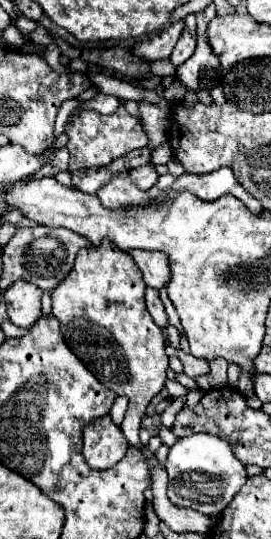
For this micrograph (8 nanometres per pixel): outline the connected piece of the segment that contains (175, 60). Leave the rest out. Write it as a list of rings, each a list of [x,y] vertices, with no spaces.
[[[183,31],[183,35],[179,37],[179,41],[177,41],[177,45],[169,57],[171,65],[177,69],[181,63],[185,63],[193,55],[193,51],[195,51],[195,39],[187,31]]]

